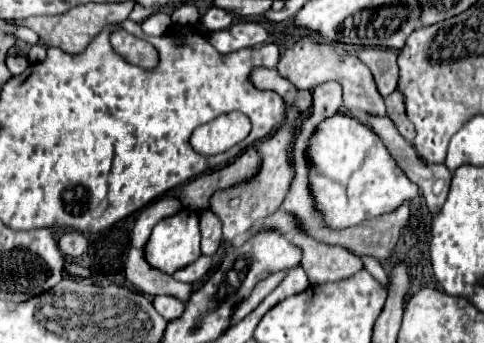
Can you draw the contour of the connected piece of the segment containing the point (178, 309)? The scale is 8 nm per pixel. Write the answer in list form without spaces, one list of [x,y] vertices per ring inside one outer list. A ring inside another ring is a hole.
[[[156,295],[156,297],[152,299],[152,303],[154,303],[156,311],[158,311],[166,321],[170,321],[170,319],[174,319],[174,317],[180,317],[180,315],[182,315],[182,309],[184,309],[184,303],[178,301],[178,299],[172,297],[172,295]]]

